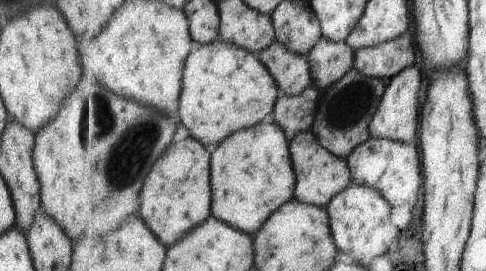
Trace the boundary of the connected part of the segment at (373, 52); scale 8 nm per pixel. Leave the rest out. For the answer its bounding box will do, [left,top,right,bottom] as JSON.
[354,31,417,81]

